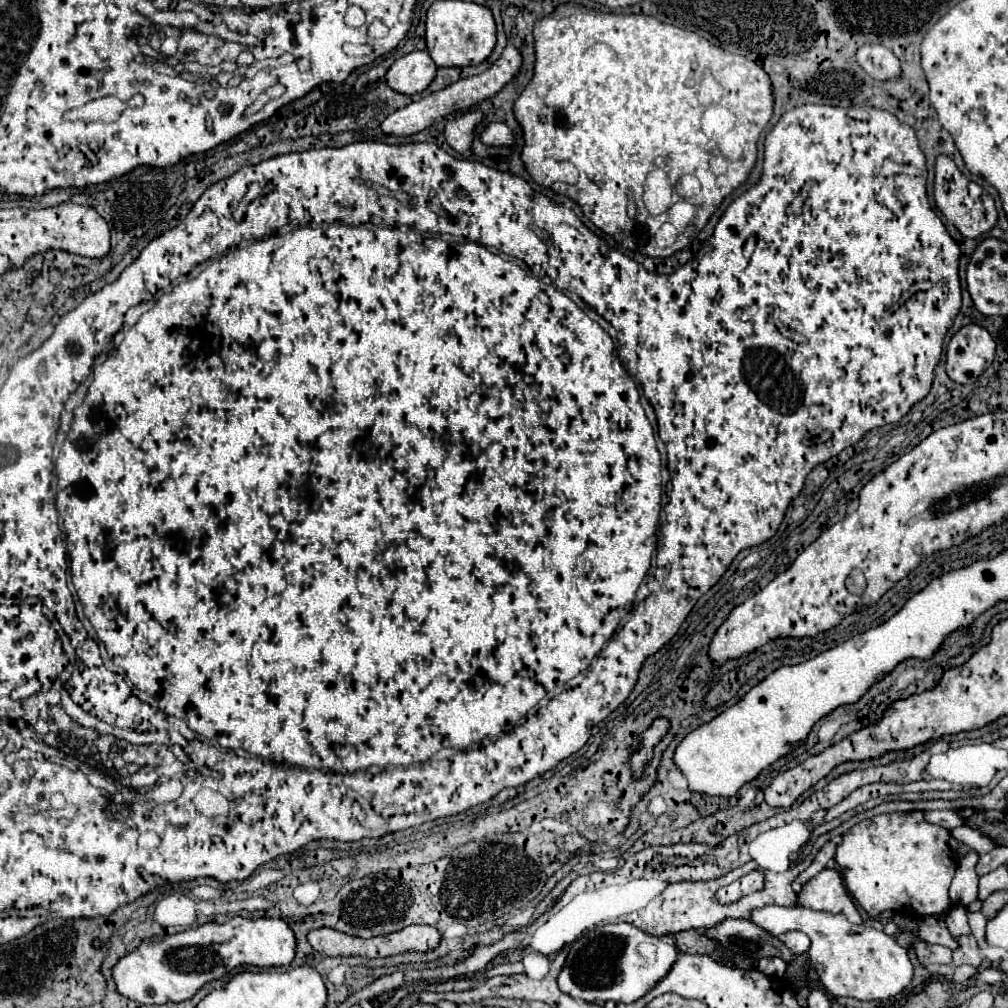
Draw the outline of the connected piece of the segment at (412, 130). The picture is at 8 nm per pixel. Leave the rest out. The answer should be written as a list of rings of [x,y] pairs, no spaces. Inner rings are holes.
[[[508,44],[508,46],[504,48],[502,56],[500,56],[488,70],[484,70],[482,74],[470,76],[470,78],[462,78],[462,80],[458,80],[458,82],[446,86],[444,90],[432,92],[432,94],[424,96],[422,100],[412,102],[412,104],[404,106],[404,108],[400,108],[400,110],[396,110],[396,112],[392,112],[392,114],[380,124],[380,128],[382,128],[384,134],[392,134],[392,136],[412,136],[412,134],[416,134],[416,132],[420,132],[420,130],[426,130],[426,128],[430,128],[436,120],[446,118],[446,116],[456,114],[456,112],[462,112],[462,110],[470,110],[474,104],[478,104],[478,102],[482,102],[482,100],[492,98],[494,94],[498,94],[498,92],[518,74],[520,66],[522,66],[522,56],[520,56],[520,52],[518,52],[512,44]]]

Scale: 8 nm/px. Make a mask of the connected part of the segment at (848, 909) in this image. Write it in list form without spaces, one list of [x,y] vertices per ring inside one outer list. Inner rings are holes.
[[[824,868],[802,886],[798,894],[798,904],[830,914],[846,914],[850,922],[862,924],[862,916],[856,910],[852,898],[848,896],[842,876],[832,868]]]

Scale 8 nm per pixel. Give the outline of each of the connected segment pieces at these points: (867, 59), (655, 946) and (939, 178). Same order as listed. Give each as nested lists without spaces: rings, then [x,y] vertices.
[[[864,44],[856,52],[856,62],[876,80],[888,80],[900,76],[898,58],[880,44]]]
[[[604,924],[584,932],[570,948],[566,964],[558,974],[558,988],[586,1002],[636,1002],[642,998],[676,960],[678,950],[674,938],[658,938],[644,934],[632,924]]]
[[[944,154],[938,156],[934,170],[936,170],[936,178],[934,178],[934,200],[936,200],[936,206],[940,208],[940,212],[944,214],[944,218],[950,224],[954,224],[964,238],[978,238],[984,232],[992,230],[994,224],[996,224],[996,218],[998,218],[998,212],[996,212],[992,196],[982,186],[978,186],[976,182],[968,180],[956,168],[954,160],[948,158],[948,156],[944,156]]]

